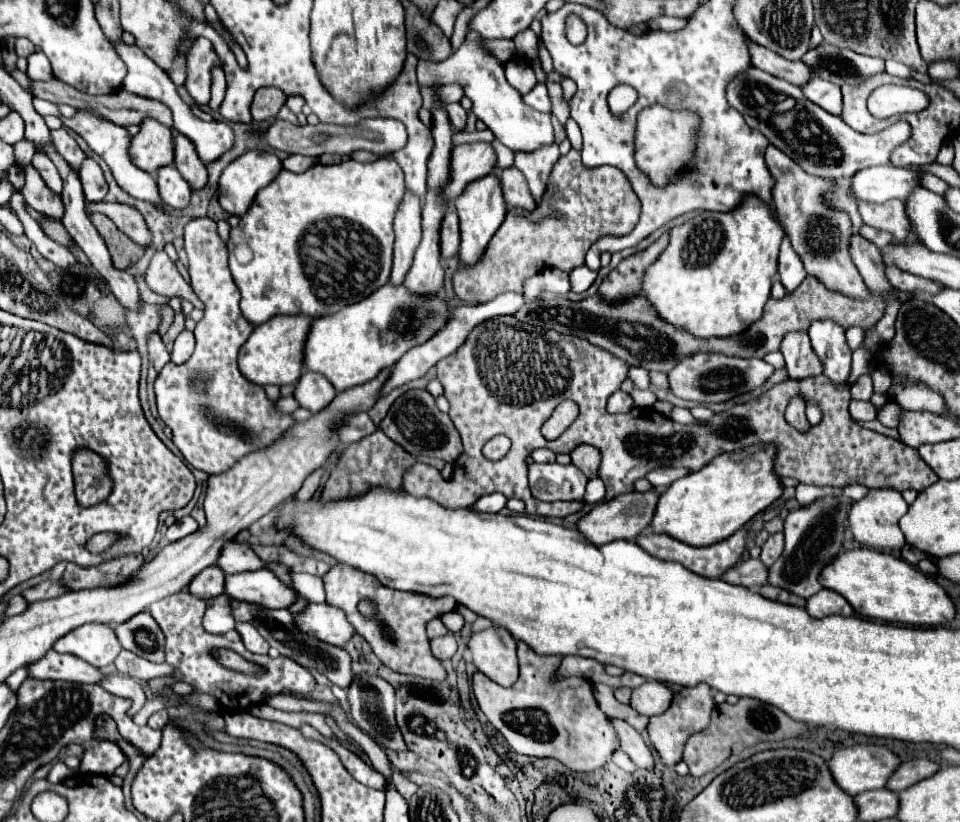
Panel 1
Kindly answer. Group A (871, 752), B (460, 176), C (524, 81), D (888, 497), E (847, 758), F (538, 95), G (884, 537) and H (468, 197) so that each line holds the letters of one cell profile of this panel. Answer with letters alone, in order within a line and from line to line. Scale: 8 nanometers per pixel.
A E
B
C
D G
F
H

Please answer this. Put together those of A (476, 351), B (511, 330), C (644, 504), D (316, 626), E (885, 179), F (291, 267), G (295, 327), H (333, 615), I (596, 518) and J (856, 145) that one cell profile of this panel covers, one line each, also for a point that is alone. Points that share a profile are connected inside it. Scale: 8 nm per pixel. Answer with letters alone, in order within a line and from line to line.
A B
C I
D H
E
F
G
J

